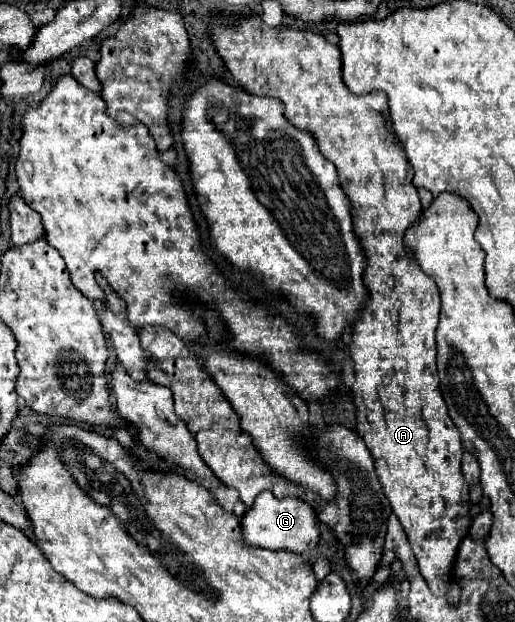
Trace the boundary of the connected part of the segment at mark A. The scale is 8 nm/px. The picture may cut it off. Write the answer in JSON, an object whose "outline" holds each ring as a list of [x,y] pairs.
{"outline":[[[252,16],[252,18],[240,18],[238,26],[212,26],[212,40],[216,44],[216,50],[218,54],[224,58],[226,62],[226,68],[230,70],[232,78],[250,94],[254,96],[268,96],[268,98],[276,98],[280,102],[284,102],[284,116],[290,124],[298,126],[298,130],[306,130],[314,136],[316,140],[316,146],[318,150],[322,152],[324,158],[328,158],[336,170],[338,170],[338,182],[340,182],[340,188],[344,190],[344,194],[348,196],[350,200],[350,206],[352,206],[352,224],[354,224],[354,234],[358,236],[360,240],[360,246],[362,246],[362,252],[364,252],[364,258],[366,258],[366,268],[364,268],[364,274],[362,274],[362,280],[364,280],[364,286],[368,290],[368,300],[366,304],[362,306],[362,314],[360,318],[354,322],[352,326],[352,338],[350,338],[350,358],[354,362],[354,374],[356,374],[356,382],[352,384],[352,394],[354,394],[354,404],[356,404],[356,424],[358,424],[358,434],[362,436],[366,448],[370,450],[372,458],[374,458],[374,466],[376,466],[376,474],[382,482],[382,488],[384,488],[384,494],[386,498],[390,500],[390,506],[392,506],[392,512],[398,516],[400,524],[404,526],[406,534],[408,534],[408,540],[410,540],[410,546],[412,546],[412,552],[418,560],[418,566],[420,566],[420,572],[424,574],[430,590],[434,594],[442,594],[452,606],[458,606],[460,602],[460,586],[454,586],[454,582],[450,582],[450,566],[454,566],[454,554],[458,554],[458,542],[462,542],[462,536],[468,534],[470,530],[470,486],[466,484],[462,472],[460,472],[460,460],[462,460],[462,442],[460,442],[460,434],[458,434],[458,428],[454,426],[454,422],[450,420],[448,416],[448,408],[444,404],[444,398],[440,394],[440,380],[438,380],[438,374],[436,374],[436,342],[434,342],[434,332],[436,332],[436,326],[438,326],[438,314],[440,314],[440,294],[438,294],[438,286],[434,280],[430,280],[430,276],[426,276],[418,262],[408,254],[406,246],[404,246],[404,234],[408,230],[410,224],[418,222],[420,216],[422,216],[422,206],[420,206],[420,198],[418,198],[418,192],[416,188],[410,184],[412,180],[412,170],[410,170],[410,162],[406,162],[406,154],[402,154],[402,146],[398,146],[398,138],[394,138],[394,130],[390,126],[390,112],[388,112],[388,102],[386,102],[386,94],[382,92],[370,92],[370,94],[364,94],[364,96],[356,96],[352,94],[350,90],[346,90],[346,84],[342,82],[342,54],[340,50],[330,44],[324,36],[320,34],[310,34],[308,30],[292,30],[292,28],[286,28],[286,26],[280,26],[280,28],[270,28],[262,22],[260,16]]]}

